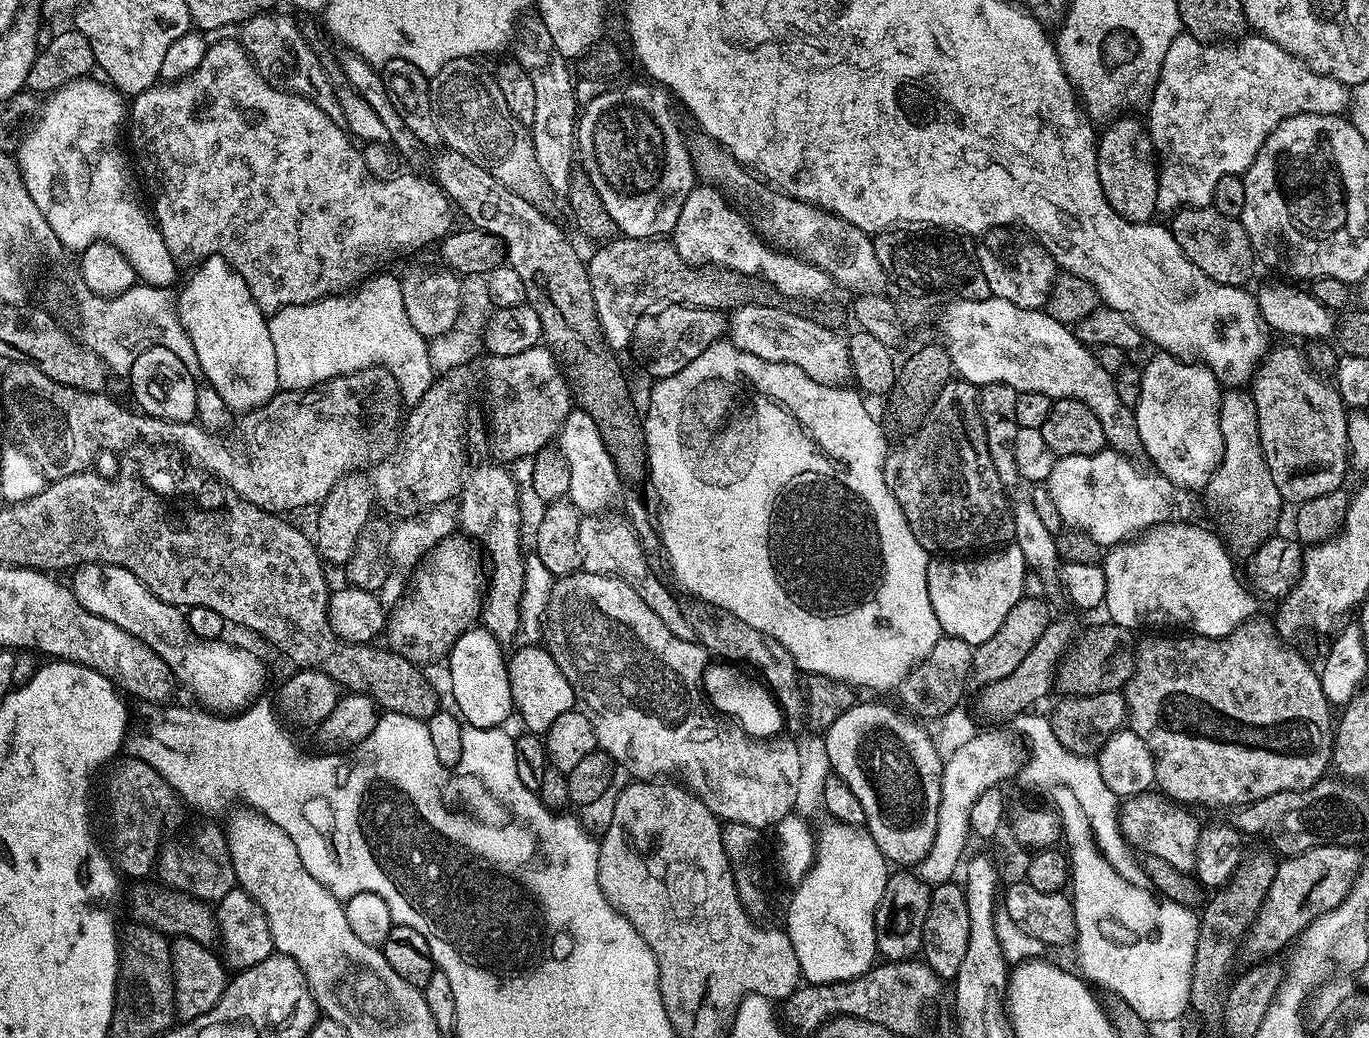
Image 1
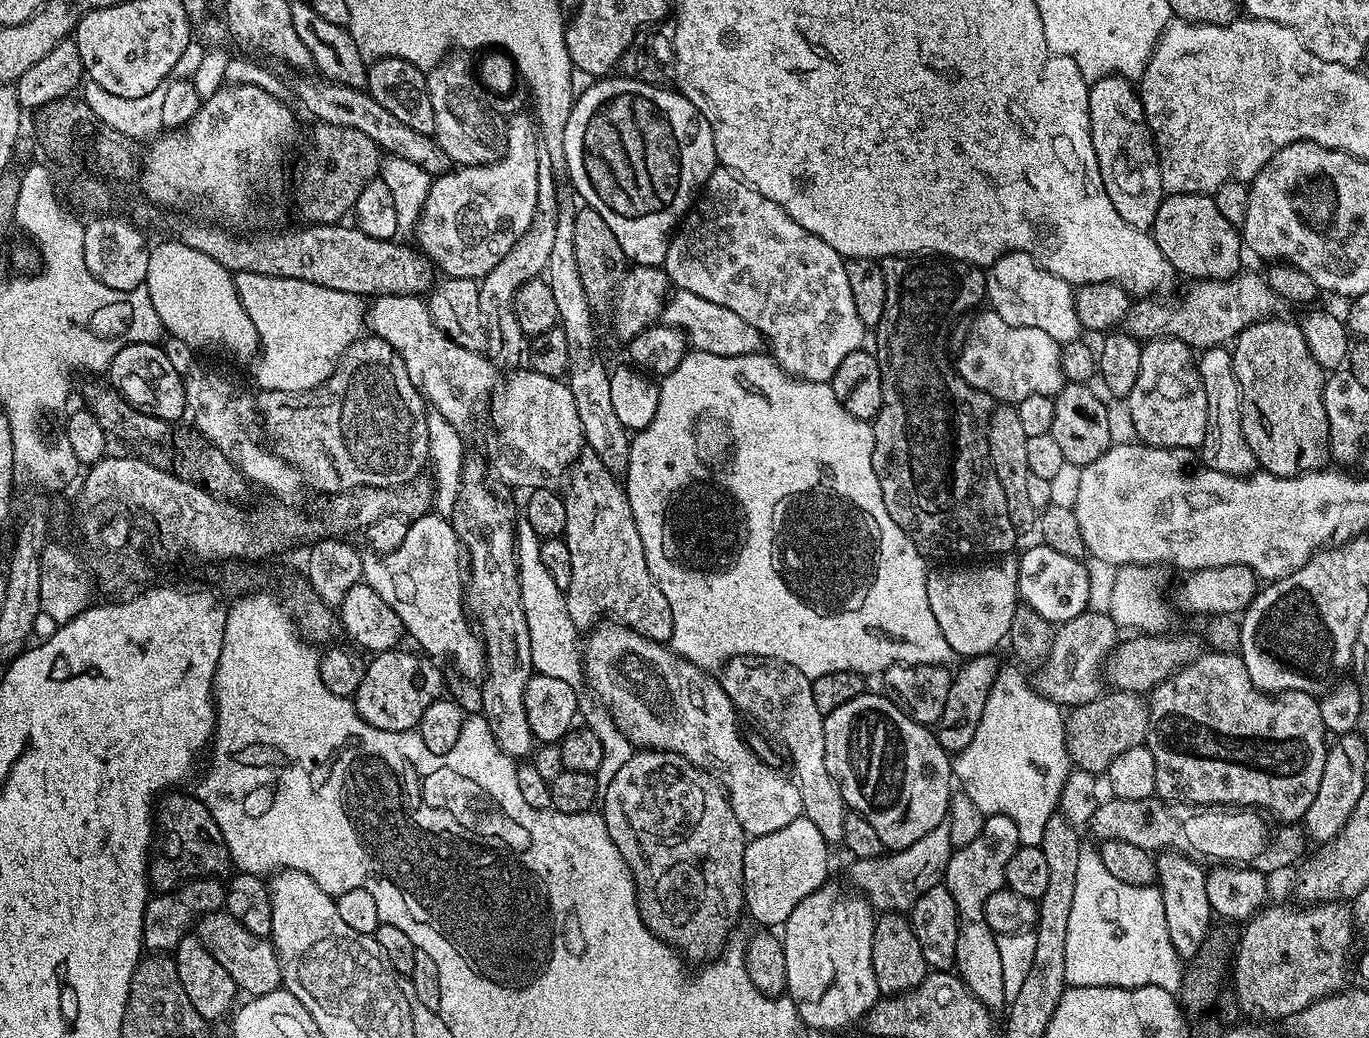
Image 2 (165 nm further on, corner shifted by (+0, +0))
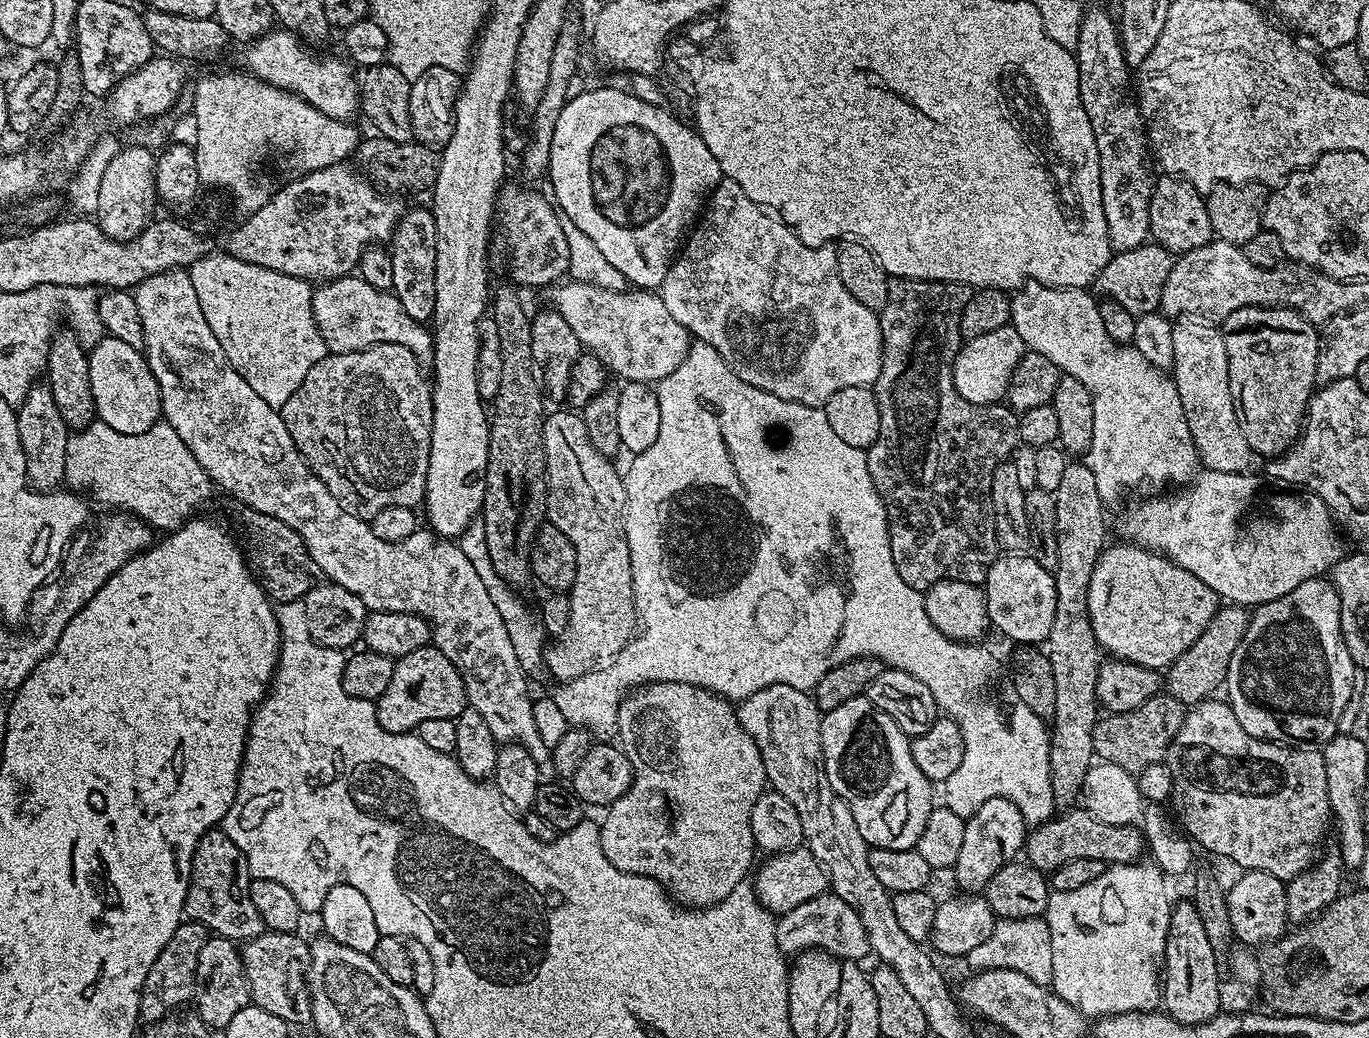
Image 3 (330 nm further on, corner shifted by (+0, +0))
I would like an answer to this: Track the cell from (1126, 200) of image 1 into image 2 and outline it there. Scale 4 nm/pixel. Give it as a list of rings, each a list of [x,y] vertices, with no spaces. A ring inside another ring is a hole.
[[[1104,76],[1088,89],[1088,109],[1090,110],[1088,129],[1092,132],[1102,182],[1106,186],[1106,194],[1110,194],[1110,202],[1114,202],[1114,210],[1118,210],[1118,214],[1122,214],[1122,218],[1126,218],[1130,226],[1151,229],[1158,214],[1158,206],[1164,200],[1166,193],[1162,186],[1160,156],[1156,153],[1156,142],[1152,139],[1152,131],[1148,129],[1148,115],[1144,112],[1137,85],[1124,76]]]

